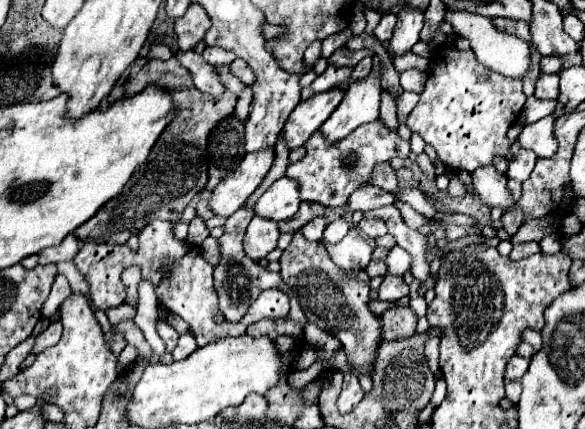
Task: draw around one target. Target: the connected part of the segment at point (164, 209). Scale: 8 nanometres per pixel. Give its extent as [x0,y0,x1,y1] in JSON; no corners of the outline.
[74,58,236,244]

